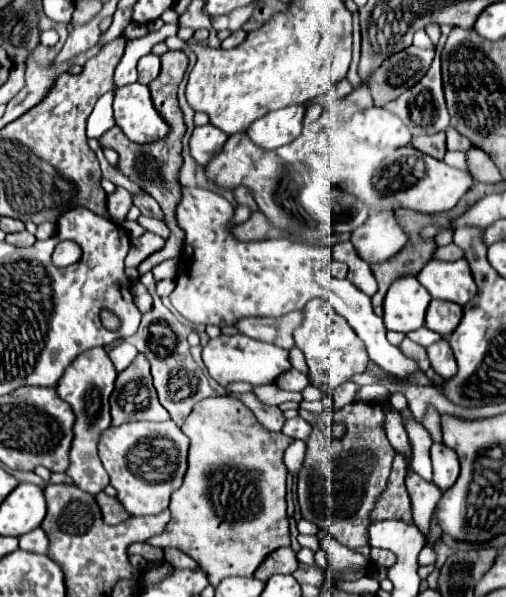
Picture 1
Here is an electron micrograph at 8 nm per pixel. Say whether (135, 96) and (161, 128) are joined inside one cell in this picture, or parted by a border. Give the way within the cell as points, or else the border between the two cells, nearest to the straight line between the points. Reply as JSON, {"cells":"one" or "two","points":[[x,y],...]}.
{"cells":"one","points":[[146,111]]}

